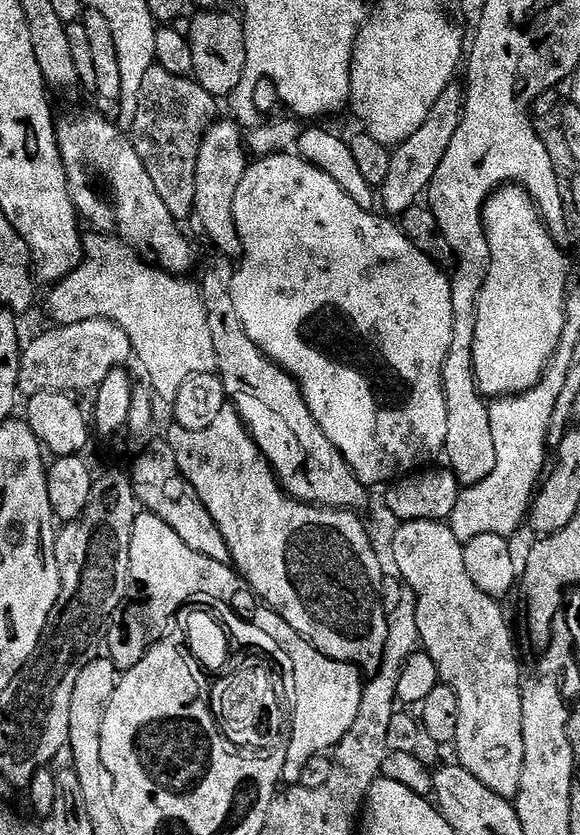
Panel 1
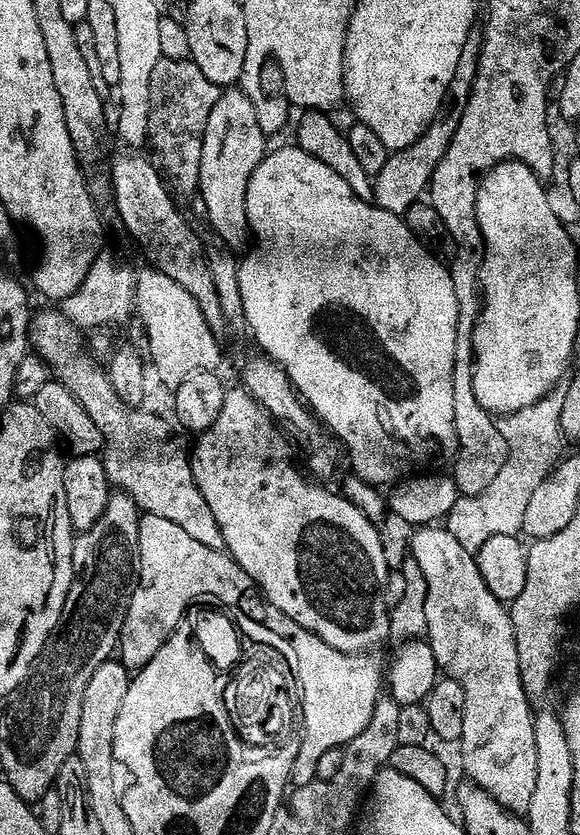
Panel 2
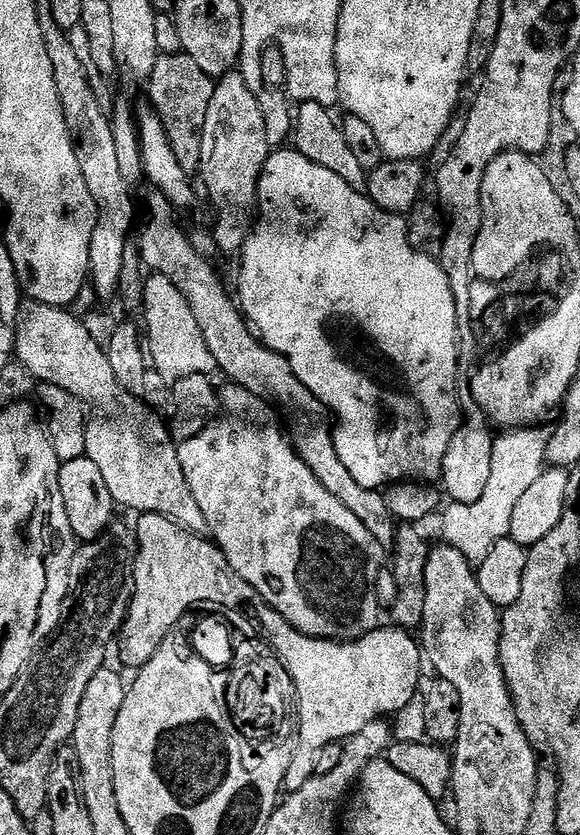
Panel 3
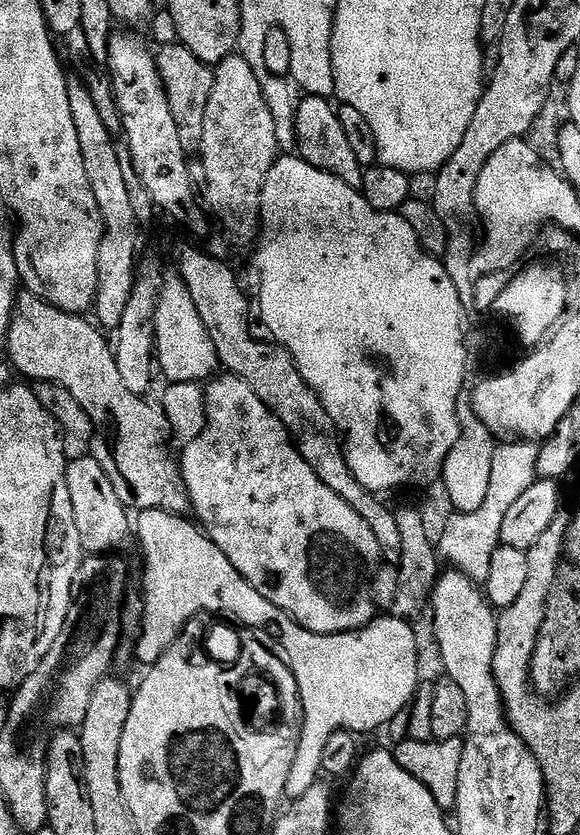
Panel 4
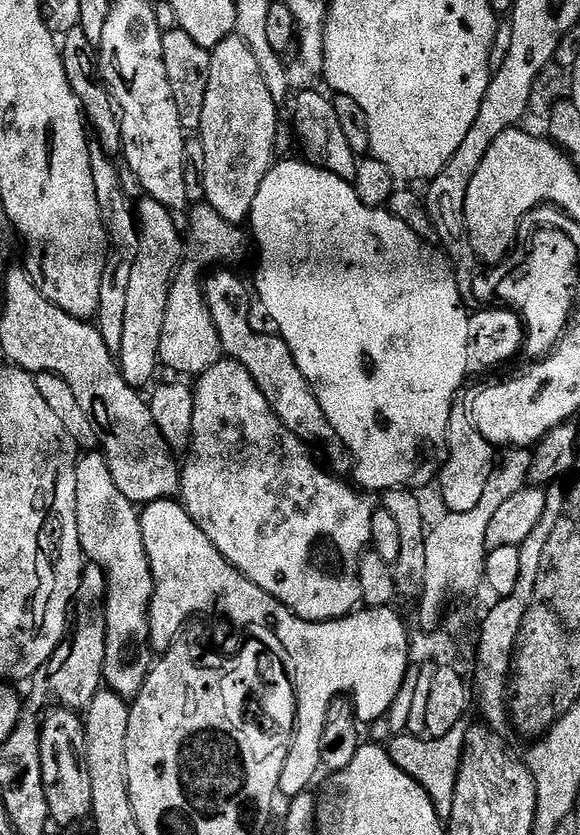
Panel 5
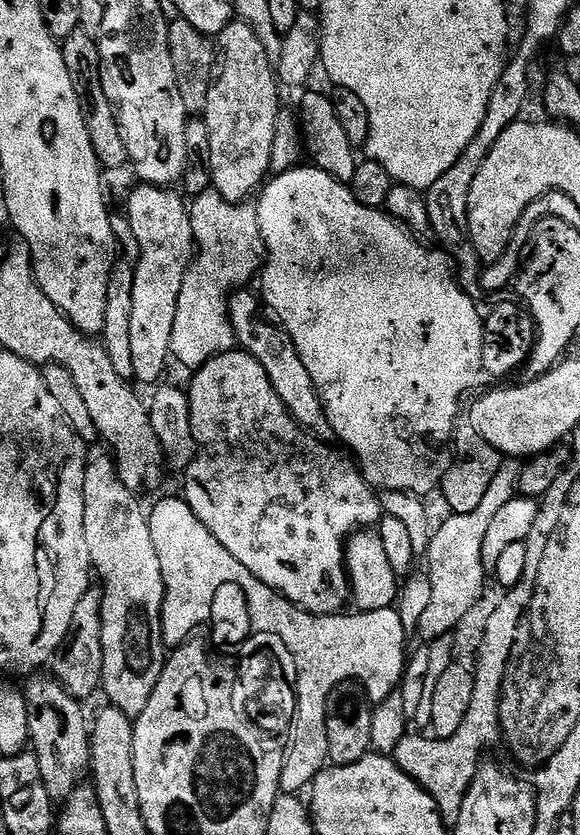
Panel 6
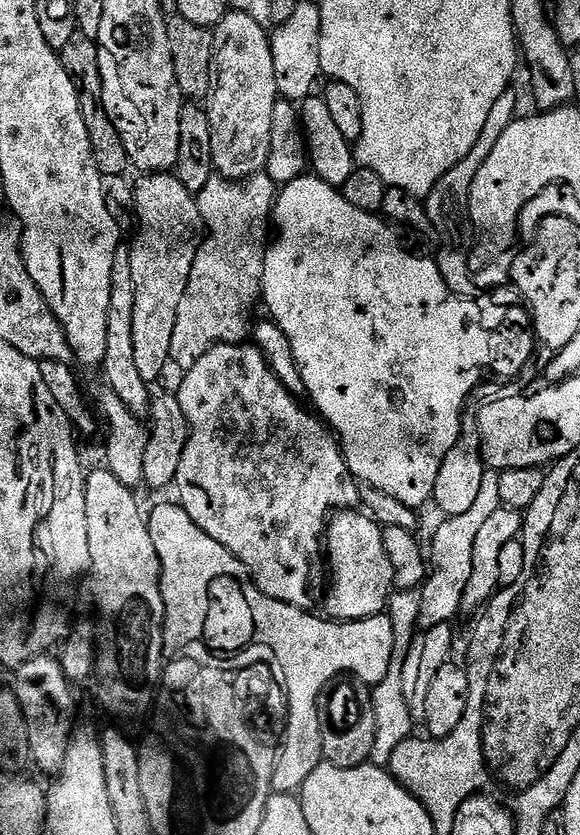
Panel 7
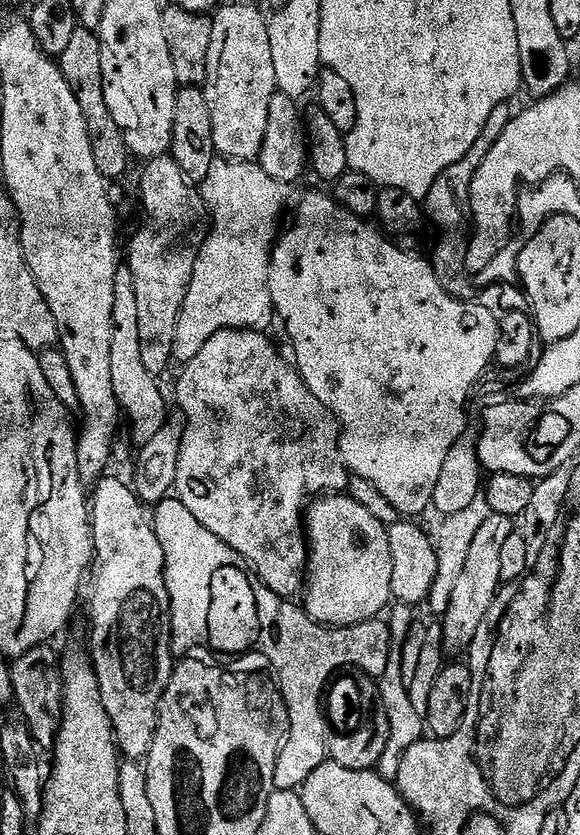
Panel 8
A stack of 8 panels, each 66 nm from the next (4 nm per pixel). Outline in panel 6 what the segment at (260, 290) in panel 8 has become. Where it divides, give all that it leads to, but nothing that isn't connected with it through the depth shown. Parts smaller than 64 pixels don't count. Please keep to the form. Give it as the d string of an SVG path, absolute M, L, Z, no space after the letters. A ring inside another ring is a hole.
M209 190L191 201L190 211L192 213L192 229L196 235L194 245L196 253L191 257L188 270L184 274L180 293L174 297L176 313L172 316L172 324L170 323L168 346L171 359L175 363L177 360L182 367L195 370L205 364L207 360L212 360L223 352L233 351L236 343L232 322L228 318L226 301L237 290L248 286L251 280L253 283L258 272L258 265L262 260L262 241L255 203L231 204L228 200L220 197L215 190Z

